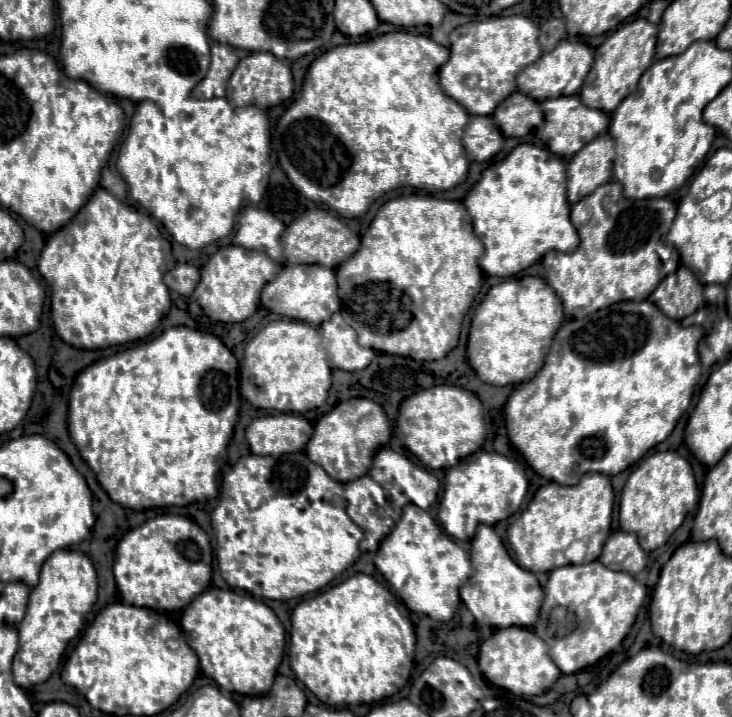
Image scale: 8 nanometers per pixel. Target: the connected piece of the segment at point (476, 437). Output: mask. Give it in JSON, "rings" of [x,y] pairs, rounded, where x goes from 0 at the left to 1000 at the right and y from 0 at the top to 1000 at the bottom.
{"rings":[[[590,538],[563,550],[546,563],[541,583],[541,608],[585,653],[623,650],[634,636],[656,628],[664,608],[658,561],[648,547],[628,538]]]}

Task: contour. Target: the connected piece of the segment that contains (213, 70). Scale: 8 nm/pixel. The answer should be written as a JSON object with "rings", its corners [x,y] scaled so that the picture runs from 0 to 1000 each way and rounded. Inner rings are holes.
{"rings":[[[292,59],[287,64],[287,93],[280,109],[272,114],[262,127],[268,137],[306,135],[309,114],[317,103],[317,98],[325,89],[325,78],[320,75],[317,64]]]}

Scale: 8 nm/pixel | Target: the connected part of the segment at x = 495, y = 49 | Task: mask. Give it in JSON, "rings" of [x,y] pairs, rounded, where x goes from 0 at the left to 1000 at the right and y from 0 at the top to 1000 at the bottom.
{"rings":[[[672,22],[664,28],[639,31],[615,47],[615,59],[615,81],[601,95],[601,120],[615,137],[631,145],[639,159],[672,159],[683,139],[694,137],[705,126],[705,103],[740,78],[740,67],[735,61],[735,36],[719,22]]]}

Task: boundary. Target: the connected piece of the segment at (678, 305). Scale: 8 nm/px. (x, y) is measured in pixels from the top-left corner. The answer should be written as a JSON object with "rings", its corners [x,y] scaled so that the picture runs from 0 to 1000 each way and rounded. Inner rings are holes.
{"rings":[[[929,371],[902,393],[888,413],[888,421],[893,421],[910,441],[932,446],[934,441],[951,435],[951,430],[962,421],[959,396],[951,391],[943,374]]]}

